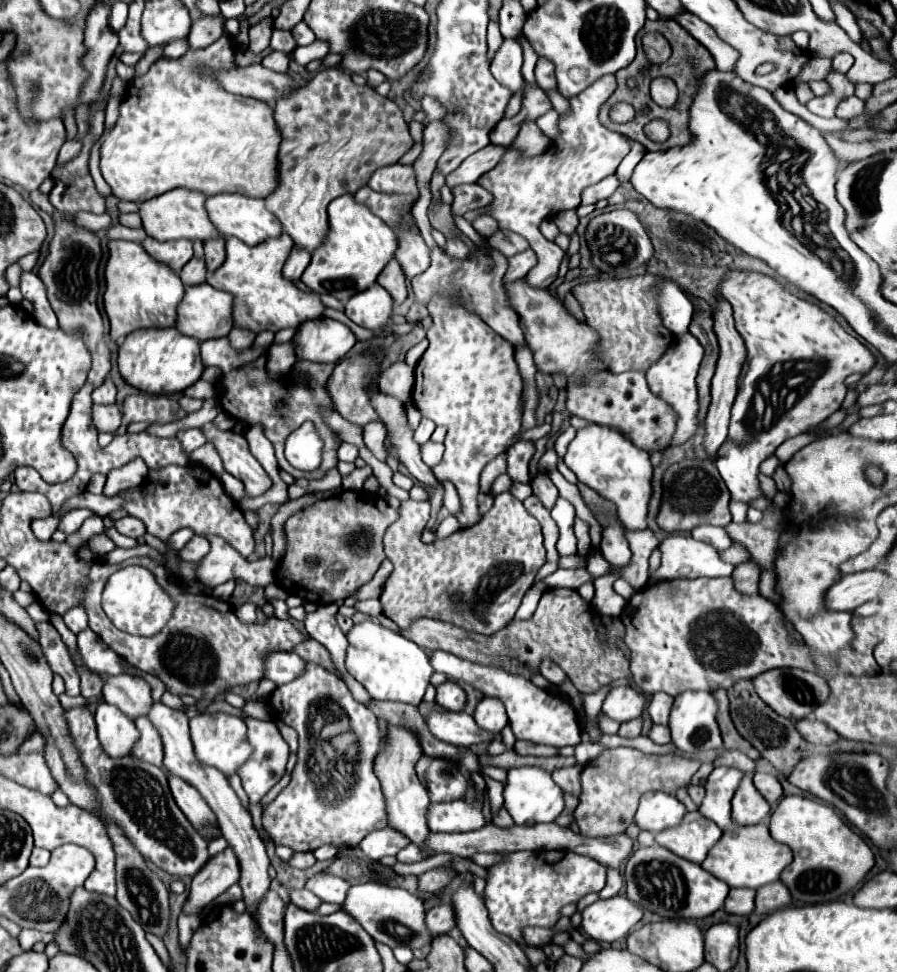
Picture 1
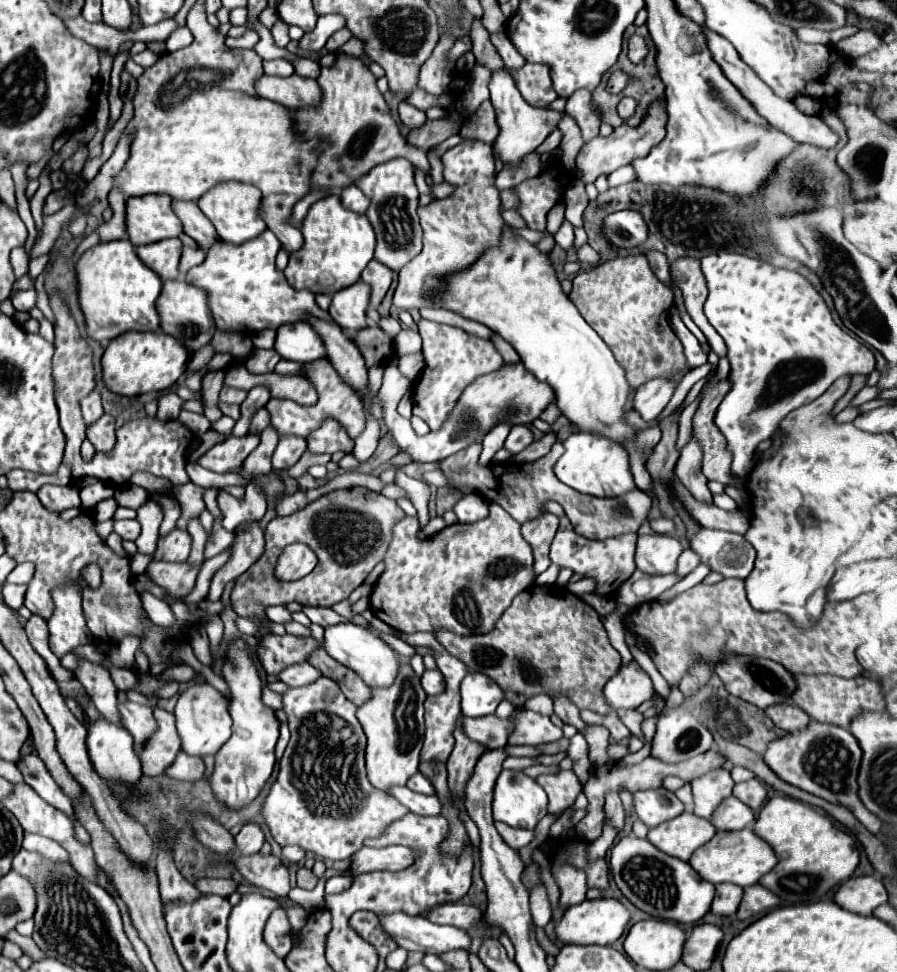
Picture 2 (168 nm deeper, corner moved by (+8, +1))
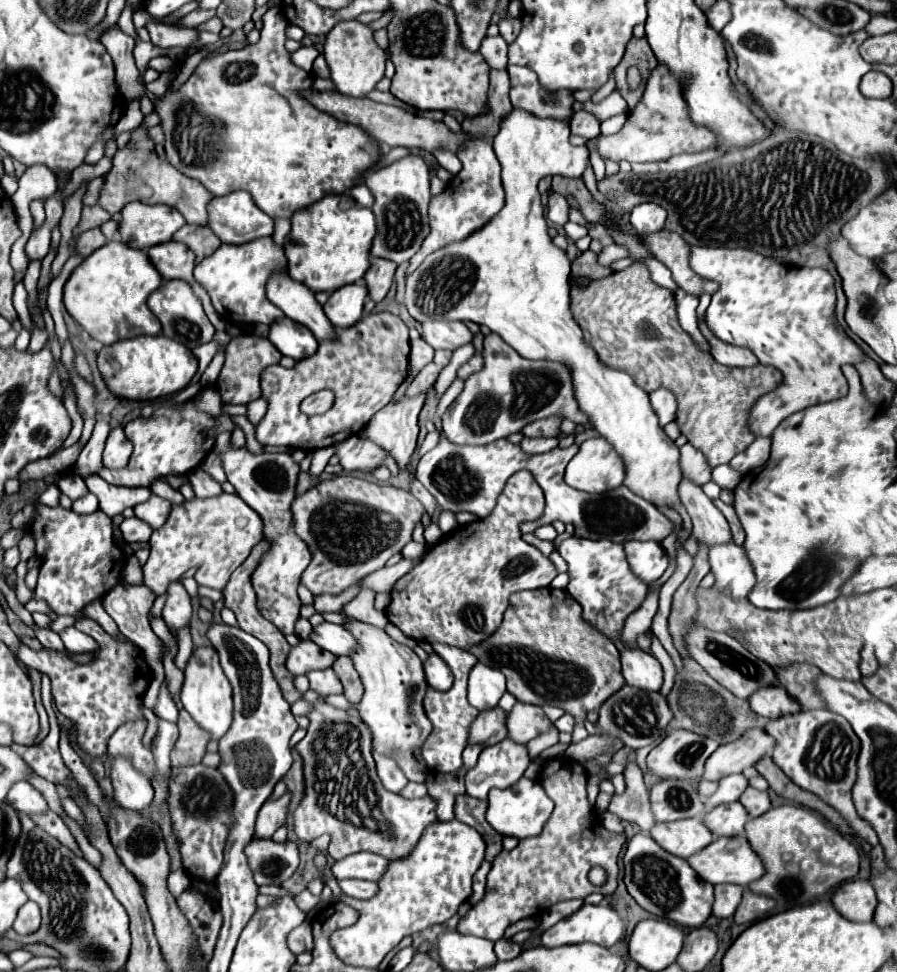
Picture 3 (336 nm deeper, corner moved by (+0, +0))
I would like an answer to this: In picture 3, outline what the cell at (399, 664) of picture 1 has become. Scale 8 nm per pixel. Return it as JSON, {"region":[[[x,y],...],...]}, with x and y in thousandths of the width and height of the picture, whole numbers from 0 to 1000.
{"region":[[[358,641],[349,645],[347,659],[351,659],[356,666],[369,670],[371,674],[391,674],[394,668],[398,668],[398,657],[382,645],[373,641]]]}

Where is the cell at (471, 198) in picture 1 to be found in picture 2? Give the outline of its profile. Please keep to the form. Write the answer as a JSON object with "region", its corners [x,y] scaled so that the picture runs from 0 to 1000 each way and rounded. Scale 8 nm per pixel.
{"region":[[[376,53],[373,56],[373,66],[369,70],[358,70],[358,78],[353,80],[353,84],[358,86],[360,93],[360,103],[356,109],[347,109],[347,111],[336,111],[336,113],[324,113],[327,115],[327,123],[331,134],[342,142],[360,142],[365,144],[365,152],[358,156],[356,160],[356,169],[349,175],[349,195],[351,193],[360,193],[365,198],[380,198],[385,191],[394,189],[398,185],[398,181],[405,181],[407,177],[411,177],[416,171],[434,167],[438,163],[454,163],[460,167],[463,173],[469,173],[474,177],[478,177],[478,165],[474,154],[467,154],[463,150],[458,150],[456,146],[449,144],[449,140],[445,138],[445,132],[440,128],[440,123],[434,117],[434,111],[427,103],[427,97],[420,93],[420,80],[411,74],[409,66],[405,64],[405,60],[398,58],[389,58],[385,53]]]}

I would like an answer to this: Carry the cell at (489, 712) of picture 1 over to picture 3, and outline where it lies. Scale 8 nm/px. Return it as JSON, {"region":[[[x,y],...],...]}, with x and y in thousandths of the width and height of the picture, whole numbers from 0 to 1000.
{"region":[[[532,682],[530,688],[523,692],[523,723],[534,729],[550,729],[554,727],[556,719],[563,713],[563,694],[554,688]]]}

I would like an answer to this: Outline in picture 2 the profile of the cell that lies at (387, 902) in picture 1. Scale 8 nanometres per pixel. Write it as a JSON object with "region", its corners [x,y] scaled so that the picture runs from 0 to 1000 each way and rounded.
{"region":[[[449,938],[423,942],[425,953],[452,977],[467,977],[472,981],[496,981],[501,977],[523,977],[525,963],[521,957],[507,953],[487,953],[472,942],[454,942]]]}

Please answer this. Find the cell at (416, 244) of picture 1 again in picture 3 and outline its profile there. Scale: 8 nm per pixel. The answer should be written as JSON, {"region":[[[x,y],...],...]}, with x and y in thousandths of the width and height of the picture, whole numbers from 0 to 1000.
{"region":[[[454,159],[434,172],[407,180],[405,188],[414,194],[418,211],[414,213],[420,225],[420,244],[416,248],[416,264],[440,269],[443,273],[456,269],[478,242],[478,221],[476,211],[480,207],[478,199],[478,174],[467,159]]]}

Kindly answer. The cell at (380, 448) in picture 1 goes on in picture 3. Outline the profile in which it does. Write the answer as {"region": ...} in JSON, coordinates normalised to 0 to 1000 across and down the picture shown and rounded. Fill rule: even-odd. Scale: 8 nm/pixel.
{"region":[[[414,322],[407,324],[398,334],[389,338],[380,338],[380,355],[362,355],[356,353],[356,361],[349,367],[331,371],[327,380],[318,380],[313,376],[300,376],[291,384],[291,402],[300,415],[298,427],[284,439],[284,450],[291,458],[315,458],[338,464],[351,464],[358,460],[369,460],[376,454],[382,454],[391,448],[398,448],[411,431],[429,419],[438,404],[454,388],[454,365],[456,365],[456,338],[454,334],[436,322]],[[356,400],[369,400],[373,404],[371,419],[360,427],[338,427],[333,423],[333,415],[340,406],[347,406]]]}

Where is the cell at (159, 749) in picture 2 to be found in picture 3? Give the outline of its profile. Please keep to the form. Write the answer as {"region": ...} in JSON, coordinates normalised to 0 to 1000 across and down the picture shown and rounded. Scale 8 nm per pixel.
{"region":[[[206,731],[200,734],[197,748],[200,748],[200,760],[191,773],[191,787],[208,789],[208,787],[224,785],[233,758],[229,758],[229,754],[224,754],[224,750],[220,750],[220,744]]]}

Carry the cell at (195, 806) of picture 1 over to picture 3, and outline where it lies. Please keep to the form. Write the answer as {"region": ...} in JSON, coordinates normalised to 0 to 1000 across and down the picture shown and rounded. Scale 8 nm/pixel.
{"region":[[[282,863],[275,867],[273,871],[273,880],[278,886],[278,894],[282,896],[282,904],[287,910],[315,910],[322,902],[327,902],[327,898],[333,892],[333,876],[329,867],[307,867],[302,863],[293,865],[293,863]]]}

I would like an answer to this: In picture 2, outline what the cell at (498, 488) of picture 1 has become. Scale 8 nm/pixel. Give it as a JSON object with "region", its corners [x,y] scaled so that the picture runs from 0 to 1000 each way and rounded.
{"region":[[[556,436],[545,447],[541,447],[538,465],[536,465],[536,471],[534,471],[536,477],[545,477],[550,473],[554,461],[561,461],[561,455],[563,455],[565,447],[567,447],[567,438],[565,436]]]}

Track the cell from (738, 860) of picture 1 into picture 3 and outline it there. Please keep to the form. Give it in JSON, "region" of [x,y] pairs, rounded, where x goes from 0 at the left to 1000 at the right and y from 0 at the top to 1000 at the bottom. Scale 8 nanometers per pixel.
{"region":[[[824,859],[824,861],[802,861],[793,869],[781,873],[773,882],[768,882],[766,886],[784,906],[790,906],[795,910],[819,908],[819,910],[833,913],[835,908],[839,908],[839,906],[844,906],[853,900],[853,890],[848,886],[848,882],[837,873],[833,861],[828,861],[828,859]]]}

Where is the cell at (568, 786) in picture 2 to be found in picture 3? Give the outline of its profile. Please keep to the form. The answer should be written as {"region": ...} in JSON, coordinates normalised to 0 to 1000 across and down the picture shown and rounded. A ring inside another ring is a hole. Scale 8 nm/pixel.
{"region":[[[623,779],[605,785],[601,799],[608,816],[616,822],[619,832],[603,859],[581,863],[572,876],[559,876],[545,896],[541,923],[527,931],[509,950],[512,960],[532,962],[545,968],[556,968],[563,956],[579,945],[599,943],[619,929],[632,925],[652,925],[659,919],[683,921],[688,915],[688,882],[697,867],[697,859],[672,853],[670,843],[654,824],[654,795],[643,783]],[[659,892],[672,892],[679,900],[672,913],[659,910],[654,904]]]}

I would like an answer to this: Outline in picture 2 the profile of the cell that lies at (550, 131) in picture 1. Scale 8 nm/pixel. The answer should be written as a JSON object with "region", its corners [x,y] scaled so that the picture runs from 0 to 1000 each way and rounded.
{"region":[[[619,134],[619,136],[614,136],[612,140],[610,140],[610,144],[608,144],[608,148],[603,148],[601,152],[599,152],[599,156],[601,158],[608,158],[608,156],[614,156],[614,154],[619,154],[619,152],[623,152],[623,148],[625,148],[625,134]]]}

